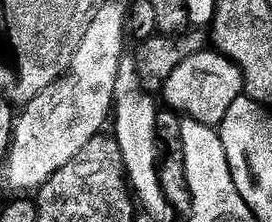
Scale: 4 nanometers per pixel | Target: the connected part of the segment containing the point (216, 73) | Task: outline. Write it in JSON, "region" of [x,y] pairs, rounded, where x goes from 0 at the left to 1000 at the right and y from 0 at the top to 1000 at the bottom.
{"region":[[[735,216],[651,288],[592,410],[592,437],[651,509],[688,514],[673,523],[706,550],[794,577],[827,541],[827,505],[842,505],[857,450],[897,437],[897,423],[893,320],[879,293],[776,216]]]}

